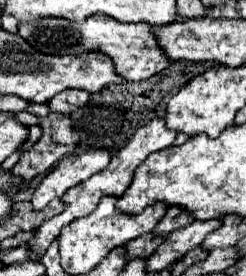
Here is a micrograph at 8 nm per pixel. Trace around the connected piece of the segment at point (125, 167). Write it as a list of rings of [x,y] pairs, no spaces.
[[[152,118],[148,124],[140,126],[140,128],[134,132],[134,136],[130,138],[130,142],[112,156],[110,164],[108,164],[102,172],[90,176],[86,182],[74,186],[72,190],[68,190],[68,194],[62,196],[62,200],[66,202],[64,212],[58,214],[58,216],[54,216],[54,218],[50,218],[50,220],[46,220],[46,222],[36,230],[36,236],[28,242],[28,246],[30,246],[32,252],[34,252],[34,254],[30,254],[30,258],[32,258],[32,260],[40,258],[40,256],[48,250],[50,242],[60,234],[62,226],[70,224],[70,222],[76,220],[76,218],[82,218],[82,216],[90,214],[90,212],[98,206],[98,202],[100,202],[102,196],[108,196],[108,194],[112,194],[112,196],[122,196],[122,194],[126,192],[126,188],[130,186],[132,178],[134,178],[134,170],[148,158],[148,154],[150,154],[150,152],[156,152],[156,150],[170,148],[170,146],[174,144],[174,140],[176,140],[176,132],[172,132],[172,130],[166,128],[164,118]]]

